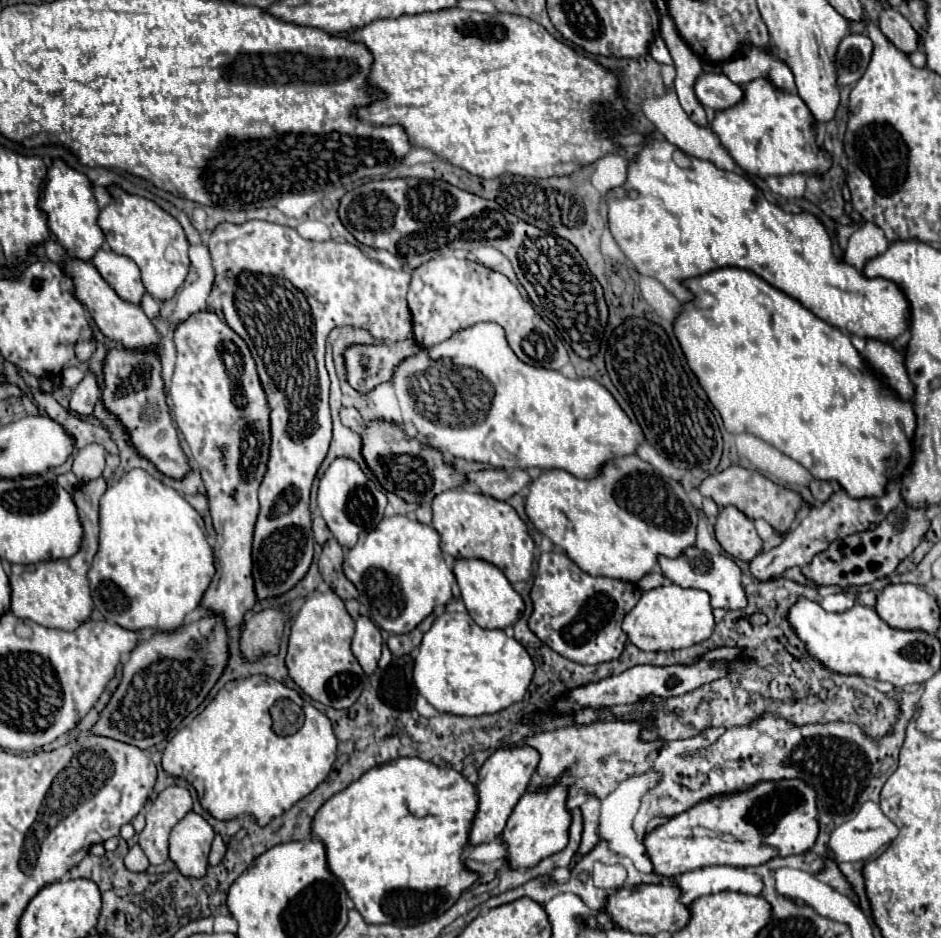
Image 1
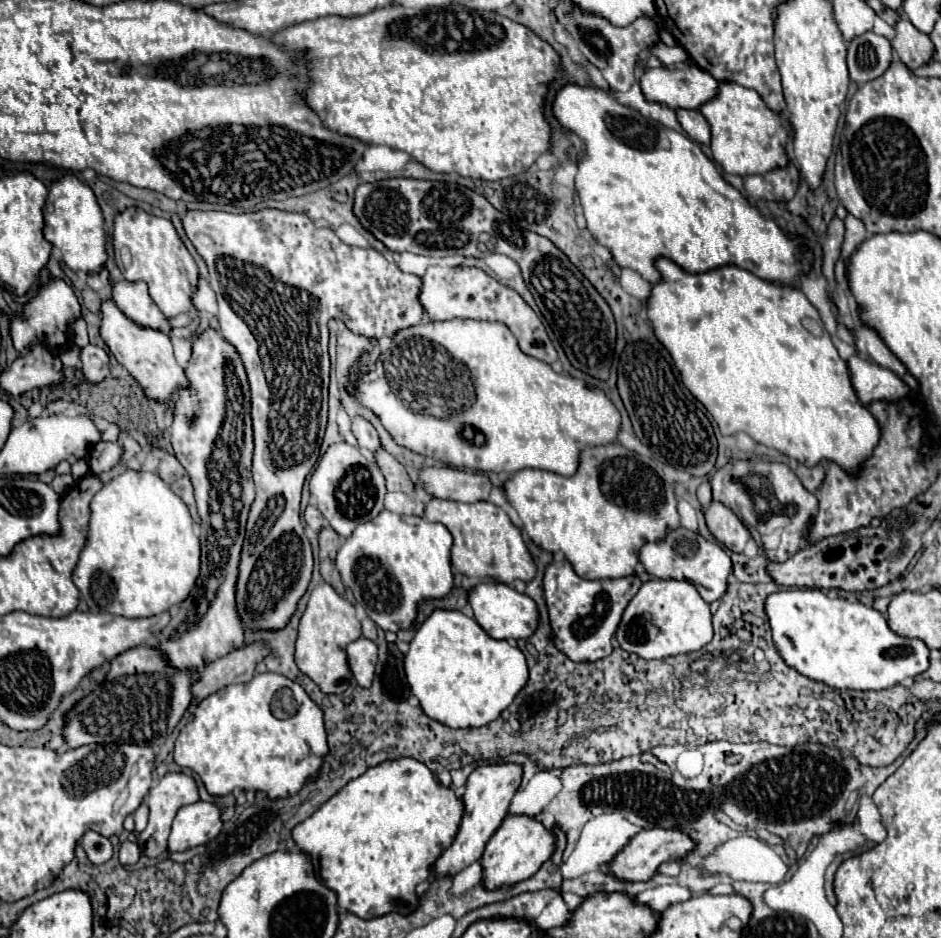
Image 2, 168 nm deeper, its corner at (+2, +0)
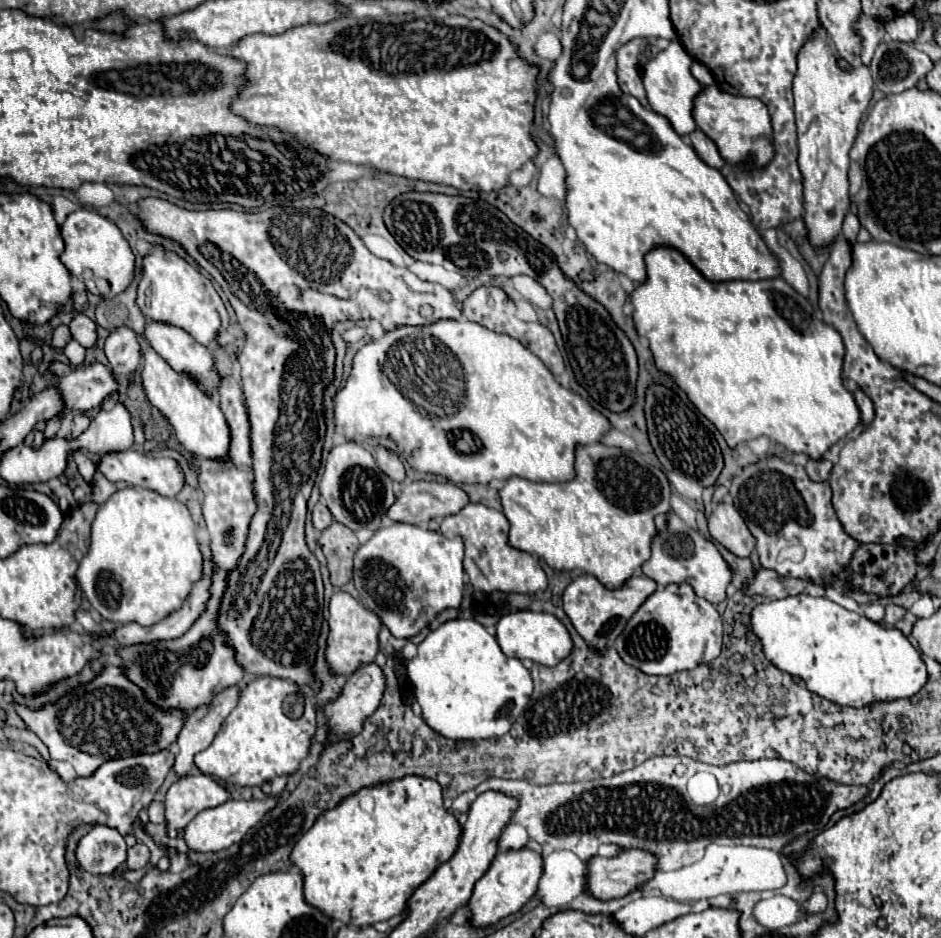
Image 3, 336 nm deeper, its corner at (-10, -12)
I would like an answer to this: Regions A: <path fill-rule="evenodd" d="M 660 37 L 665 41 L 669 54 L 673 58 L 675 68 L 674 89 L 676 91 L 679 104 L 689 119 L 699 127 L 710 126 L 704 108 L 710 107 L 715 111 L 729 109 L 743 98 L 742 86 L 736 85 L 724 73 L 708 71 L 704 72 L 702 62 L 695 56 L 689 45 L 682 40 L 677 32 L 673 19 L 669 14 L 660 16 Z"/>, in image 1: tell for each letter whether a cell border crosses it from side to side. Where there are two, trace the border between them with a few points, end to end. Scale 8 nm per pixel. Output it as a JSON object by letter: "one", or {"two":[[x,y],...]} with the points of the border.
{"A":{"two":[[704,72],[692,84],[696,99],[704,107]]}}

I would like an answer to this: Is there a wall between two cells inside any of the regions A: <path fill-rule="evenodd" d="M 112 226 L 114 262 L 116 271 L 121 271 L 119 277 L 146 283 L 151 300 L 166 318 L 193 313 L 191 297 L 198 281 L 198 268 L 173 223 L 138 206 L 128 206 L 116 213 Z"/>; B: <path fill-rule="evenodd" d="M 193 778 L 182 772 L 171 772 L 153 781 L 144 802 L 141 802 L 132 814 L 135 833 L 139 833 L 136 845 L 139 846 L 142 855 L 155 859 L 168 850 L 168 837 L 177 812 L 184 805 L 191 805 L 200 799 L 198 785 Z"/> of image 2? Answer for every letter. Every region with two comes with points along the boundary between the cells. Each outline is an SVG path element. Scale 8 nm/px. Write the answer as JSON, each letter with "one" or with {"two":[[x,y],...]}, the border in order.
{"A":"one","B":{"two":[[144,802],[149,812],[147,823],[139,834]]}}

